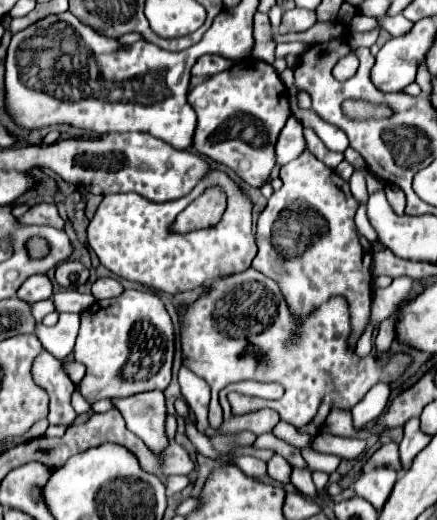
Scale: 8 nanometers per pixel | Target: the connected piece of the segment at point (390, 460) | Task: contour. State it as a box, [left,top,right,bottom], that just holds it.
[367,442,401,472]

